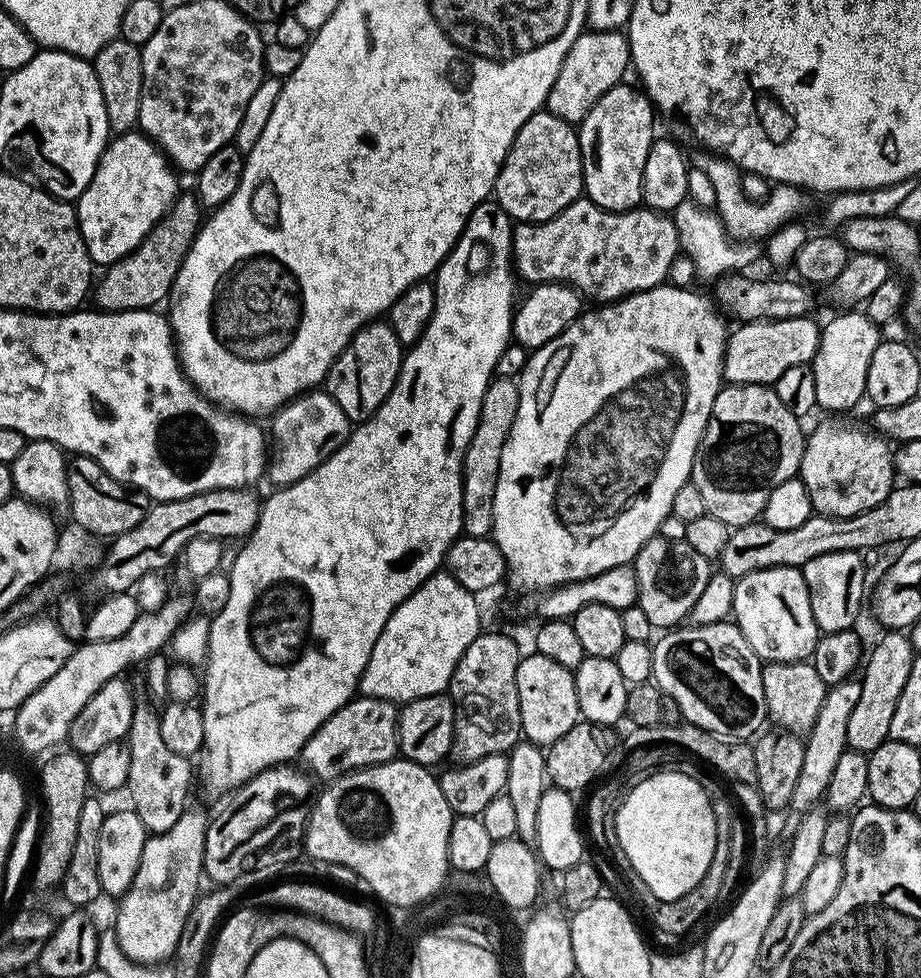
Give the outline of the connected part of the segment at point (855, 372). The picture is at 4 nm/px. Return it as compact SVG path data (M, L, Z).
M844 310L820 330L818 350L812 359L816 408L825 408L828 414L844 414L866 396L866 370L870 370L870 358L881 342L881 325L876 324L863 310Z

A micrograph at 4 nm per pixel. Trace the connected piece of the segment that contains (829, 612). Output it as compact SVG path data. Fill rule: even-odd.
M838 550L834 554L810 558L810 562L804 564L802 571L806 578L806 590L810 590L810 610L814 610L814 622L821 633L846 630L855 625L860 607L866 604L864 559L859 552Z

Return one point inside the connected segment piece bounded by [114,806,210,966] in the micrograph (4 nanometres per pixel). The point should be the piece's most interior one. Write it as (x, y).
(152, 914)

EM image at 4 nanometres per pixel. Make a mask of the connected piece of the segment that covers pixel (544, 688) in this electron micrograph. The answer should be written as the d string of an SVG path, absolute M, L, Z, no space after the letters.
M539 654L521 655L516 681L518 682L518 710L523 739L530 744L547 746L558 742L570 726L581 723L578 690L573 669L558 666L551 658Z

